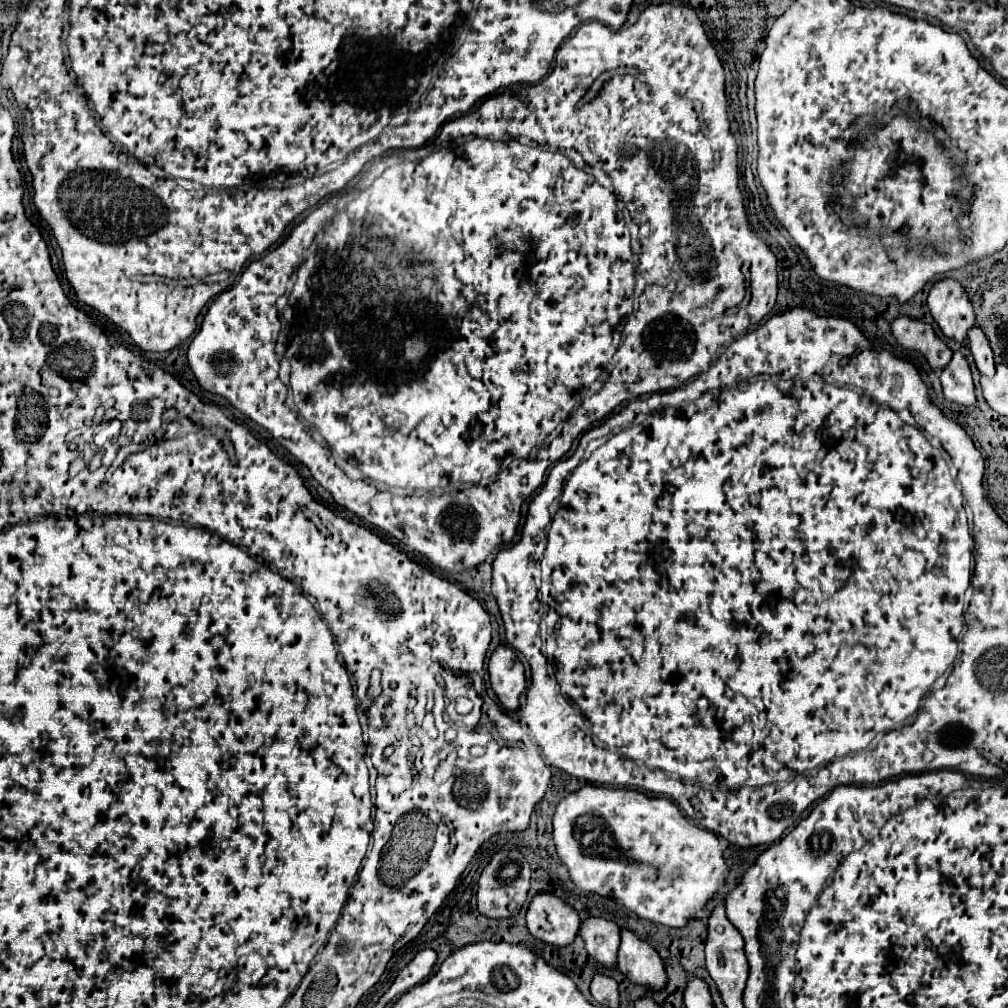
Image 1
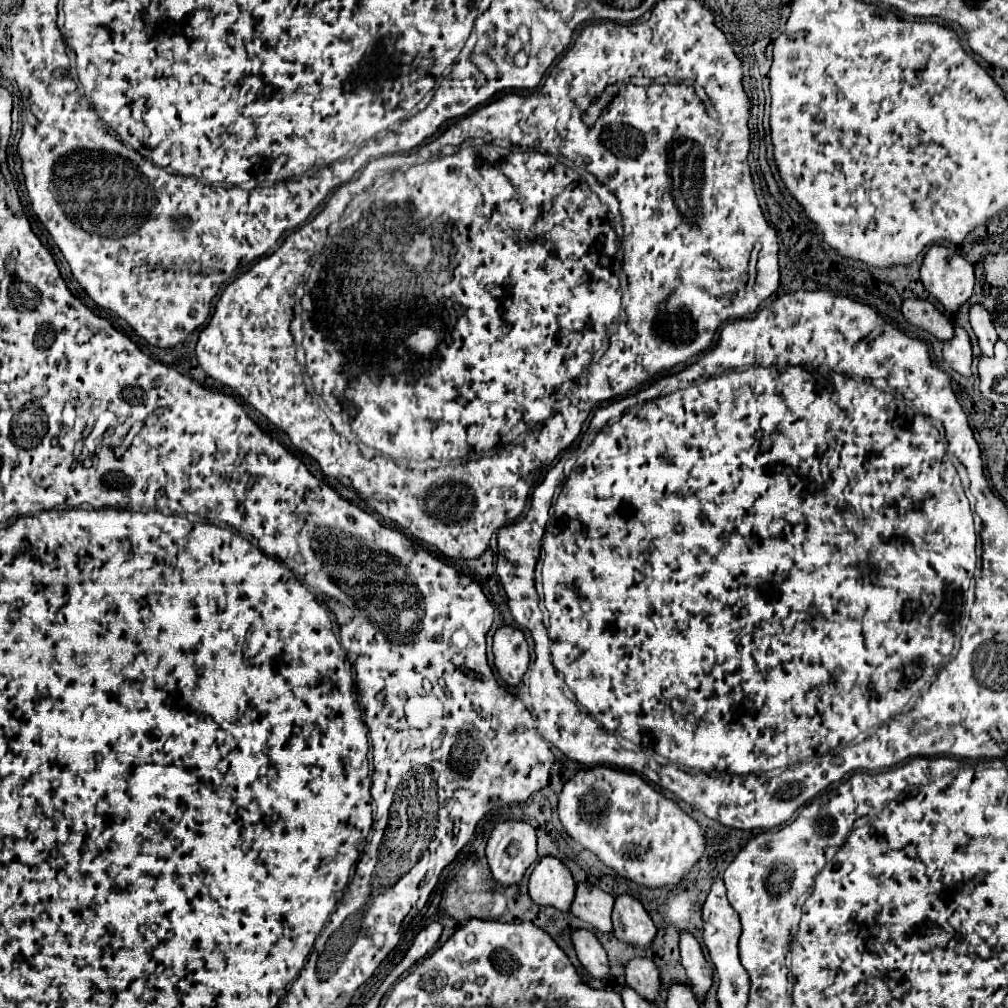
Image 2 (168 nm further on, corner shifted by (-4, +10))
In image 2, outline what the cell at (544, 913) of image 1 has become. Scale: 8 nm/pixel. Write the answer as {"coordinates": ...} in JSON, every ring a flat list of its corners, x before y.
{"coordinates":[[545,855,529,877,529,895,537,905,553,905,569,911,575,897,575,881,571,871,559,857]]}

